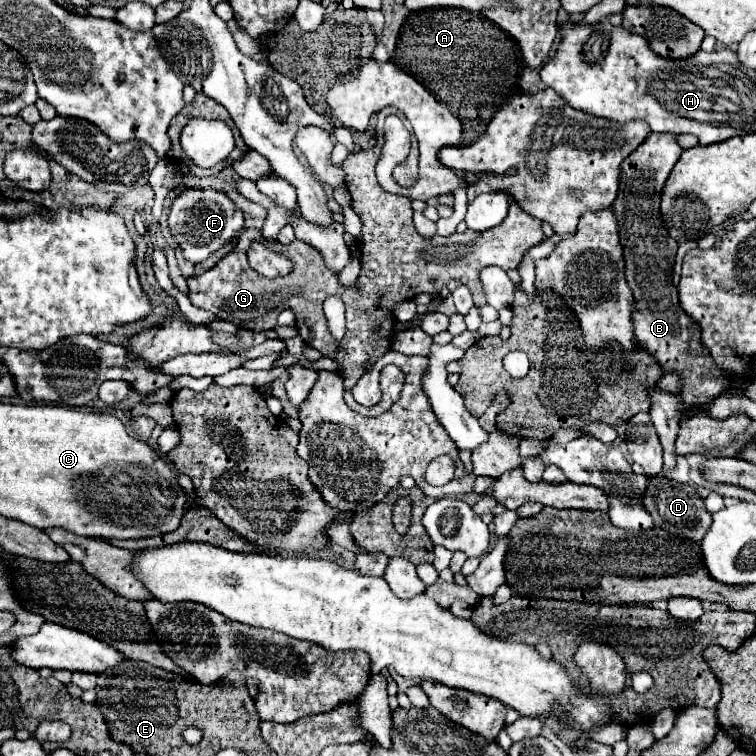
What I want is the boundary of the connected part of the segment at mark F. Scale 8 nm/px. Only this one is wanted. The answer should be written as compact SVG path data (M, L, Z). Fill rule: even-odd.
M210 187L188 189L180 197L176 197L168 217L168 225L182 249L182 255L192 263L202 263L220 247L230 243L236 235L242 233L242 223L244 223L242 211L224 193L214 191Z

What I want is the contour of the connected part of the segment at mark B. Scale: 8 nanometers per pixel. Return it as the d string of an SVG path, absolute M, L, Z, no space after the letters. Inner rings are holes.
M650 133L646 141L622 161L620 189L612 207L620 225L618 231L620 243L624 247L628 285L636 299L636 311L632 319L636 343L642 349L648 349L656 361L660 361L664 373L680 373L680 379L684 381L680 399L684 403L684 413L688 415L692 409L700 409L700 405L708 405L708 401L714 401L720 393L724 393L728 389L728 379L702 347L700 327L680 309L678 291L672 283L672 265L678 243L664 227L660 215L660 193L682 151L684 149L678 145L678 135Z

